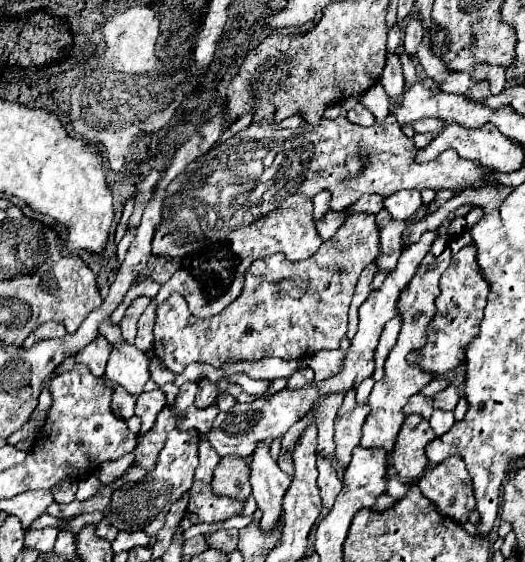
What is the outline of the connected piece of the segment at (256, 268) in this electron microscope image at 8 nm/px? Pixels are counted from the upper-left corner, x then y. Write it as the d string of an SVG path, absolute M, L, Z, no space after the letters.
M349 213L335 239L323 243L309 259L289 261L283 253L257 259L247 269L243 293L221 315L195 319L187 309L187 301L173 293L157 307L153 351L169 371L181 373L195 361L219 369L223 363L233 361L311 357L321 349L339 349L347 333L345 311L351 305L357 279L377 253L379 229L375 215Z

